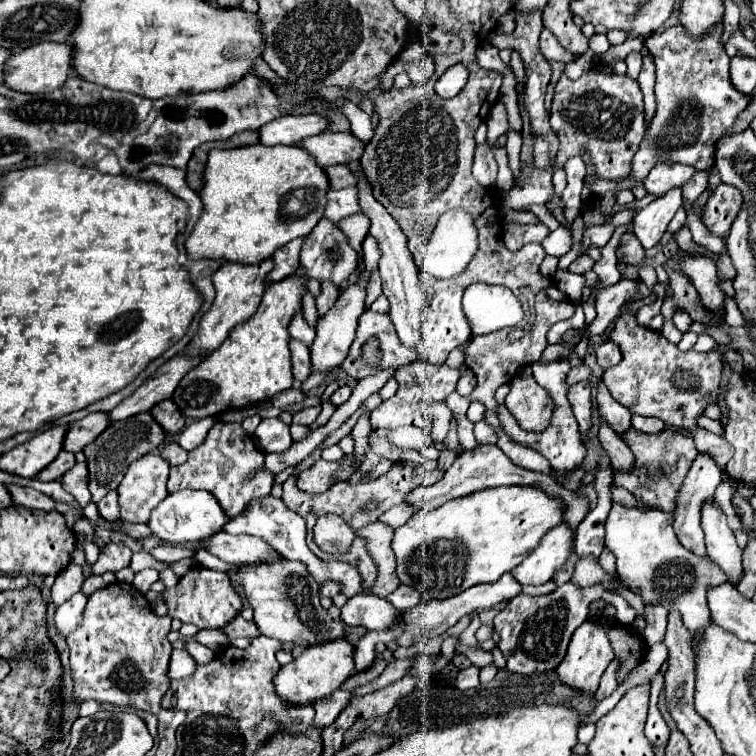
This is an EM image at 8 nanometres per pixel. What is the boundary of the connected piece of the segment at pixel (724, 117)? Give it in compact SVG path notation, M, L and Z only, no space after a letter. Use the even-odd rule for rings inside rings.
M674 26L662 34L652 34L646 40L646 48L656 60L656 114L646 128L638 152L632 158L632 172L618 180L616 190L596 198L598 208L602 200L604 214L610 214L620 190L640 186L656 164L668 160L672 164L688 164L696 170L712 168L718 138L734 124L736 116L748 106L750 100L750 96L742 96L730 88L730 56L724 52L720 36L722 28L718 28L714 36L706 36L706 40L690 40L690 36L682 32L682 26Z

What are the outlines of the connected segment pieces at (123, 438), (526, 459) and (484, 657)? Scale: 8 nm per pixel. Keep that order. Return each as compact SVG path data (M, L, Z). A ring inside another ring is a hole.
M142 412L142 414L130 416L126 420L120 420L118 424L110 424L94 442L90 442L84 448L84 454L88 454L86 464L88 464L88 488L92 492L92 502L98 502L110 490L116 490L130 466L128 462L138 460L140 456L156 450L164 442L164 436L166 436L166 432L152 418L152 414Z
M500 430L498 436L500 436L498 446L506 452L506 456L510 456L510 460L514 460L514 464L518 464L518 466L522 466L526 470L536 470L536 472L542 472L542 474L552 474L552 468L550 468L550 464L546 462L546 458L542 454L536 454L532 448L514 444L504 434L504 430Z
M456 644L456 650L458 652L464 652L470 660L472 660L472 664L474 666L478 666L478 668L484 668L484 666L488 666L488 664L492 664L494 662L494 658L492 658L492 654L490 652L484 652L484 650L472 650L472 648L468 648L468 646L464 646L464 644Z

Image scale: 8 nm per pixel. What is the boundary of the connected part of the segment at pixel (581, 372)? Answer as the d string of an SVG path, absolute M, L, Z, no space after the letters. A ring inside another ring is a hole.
M578 366L578 368L572 368L572 370L568 372L566 382L568 382L568 388L570 388L572 384L576 384L576 382L580 382L580 380L588 380L588 378L590 378L590 370L588 370L586 366Z

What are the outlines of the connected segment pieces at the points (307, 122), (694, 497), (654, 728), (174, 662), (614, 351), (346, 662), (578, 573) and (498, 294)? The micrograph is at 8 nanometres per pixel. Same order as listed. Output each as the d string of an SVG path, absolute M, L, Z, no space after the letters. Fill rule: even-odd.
M286 114L262 126L258 134L260 134L260 144L264 146L278 146L278 144L294 146L300 140L304 140L304 136L314 136L324 130L326 130L326 120L322 120L322 116L318 114L306 114L306 116Z
M696 456L690 472L688 472L684 484L680 486L678 496L676 496L676 508L672 512L674 514L674 532L680 540L680 544L696 556L706 556L704 532L702 532L700 520L698 520L698 512L702 508L702 500L706 500L706 496L712 496L718 484L720 484L720 472L718 472L718 466L714 464L714 460L710 460L710 456Z
M650 704L650 712L648 712L648 722L646 722L646 736L654 746L666 744L670 730L662 718L662 714L658 712L656 704Z
M172 650L170 656L170 666L168 666L168 676L172 680L182 678L182 676L190 676L190 672L194 672L194 660L192 656L186 654L186 650Z
M606 340L598 350L596 350L596 362L606 370L606 368L610 368L610 366L614 366L614 364L618 364L618 360L620 360L622 356L620 356L620 348L618 348L618 344L614 344L612 340Z
M334 640L334 644L320 644L318 648L306 648L298 658L282 666L274 676L274 690L278 698L284 700L288 706L308 706L318 702L320 698L330 696L334 690L342 686L346 676L350 676L350 668L354 668L350 652L354 652L354 648L346 640Z
M588 556L588 558L578 558L570 582L576 584L576 586L580 586L580 588L590 588L590 586L594 586L594 584L602 584L604 590L610 590L610 592L616 590L616 588L628 588L628 590L632 590L630 586L626 586L626 584L620 580L618 574L616 574L616 576L608 574L608 572L600 566L598 558L592 558L592 556Z
M482 282L466 288L462 308L472 328L472 336L484 336L516 326L524 318L518 298L508 288L488 286Z

